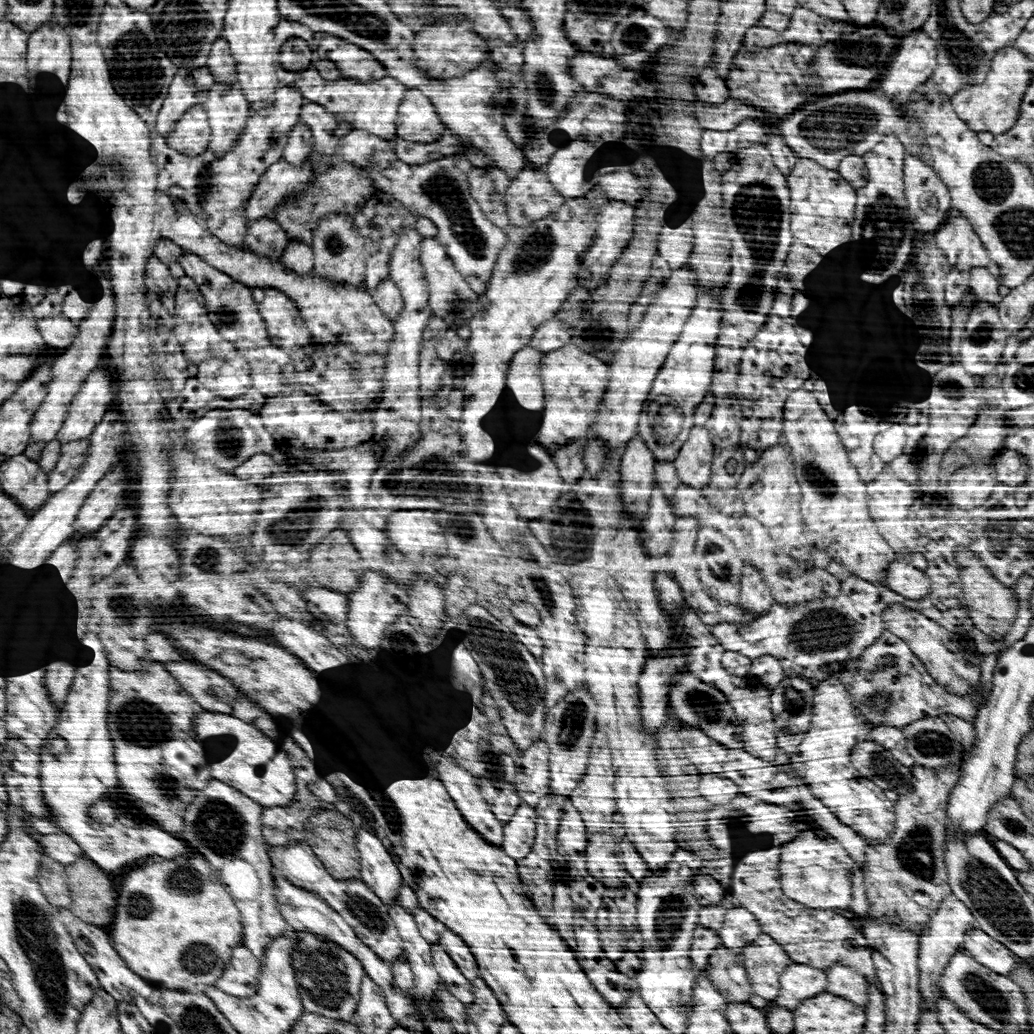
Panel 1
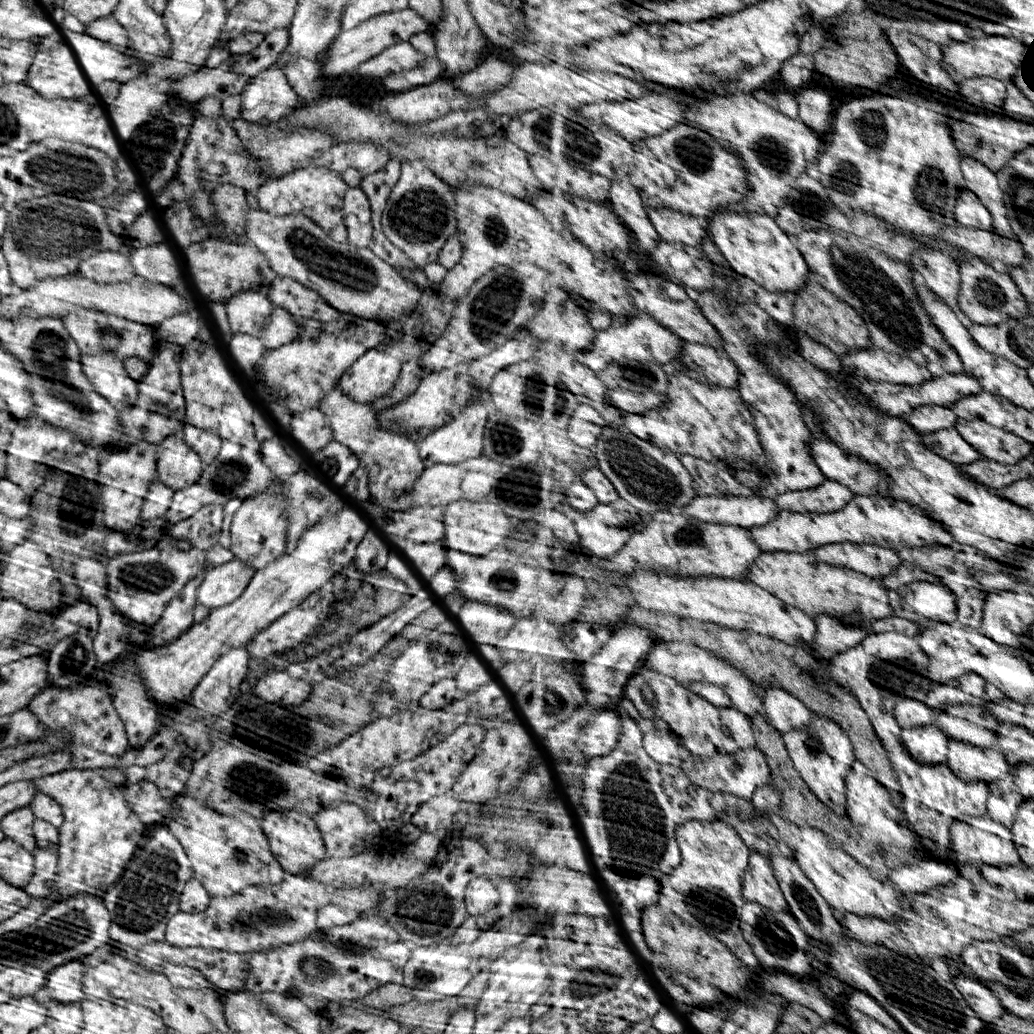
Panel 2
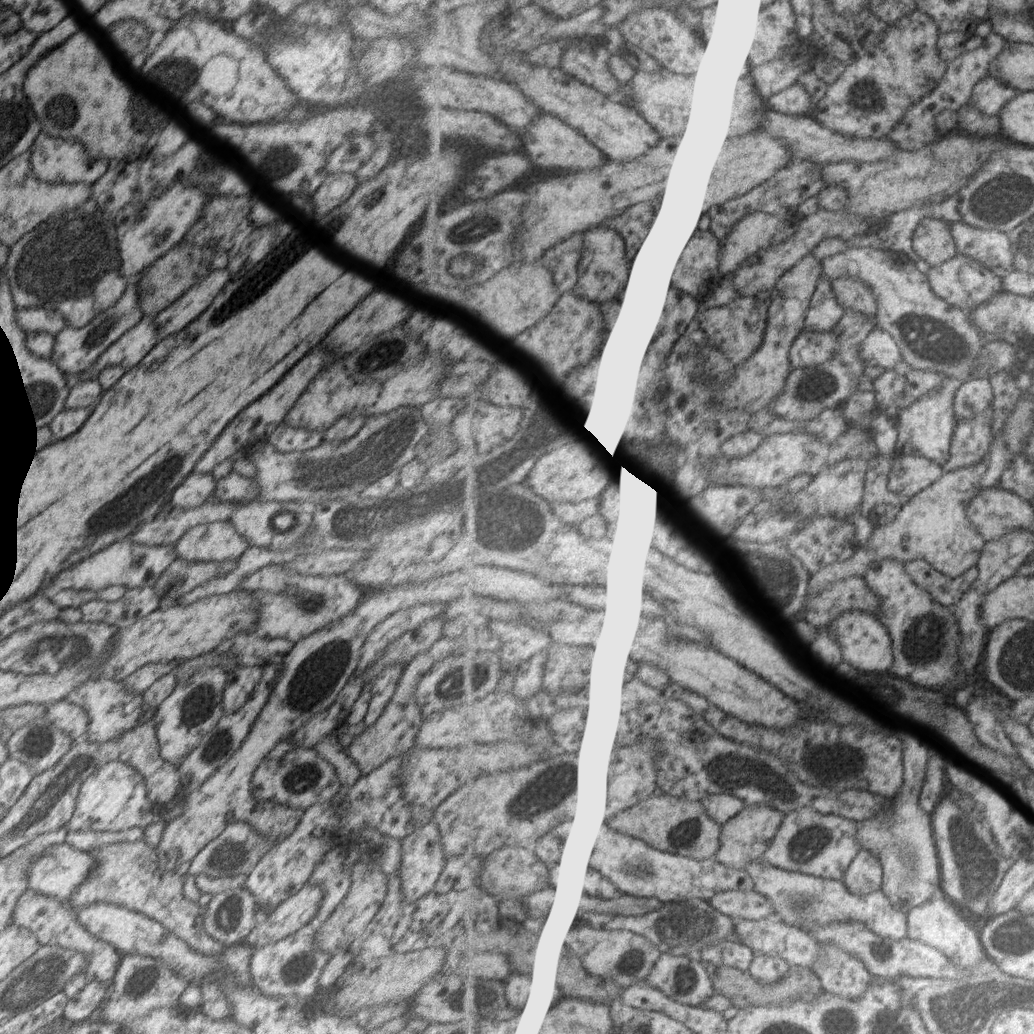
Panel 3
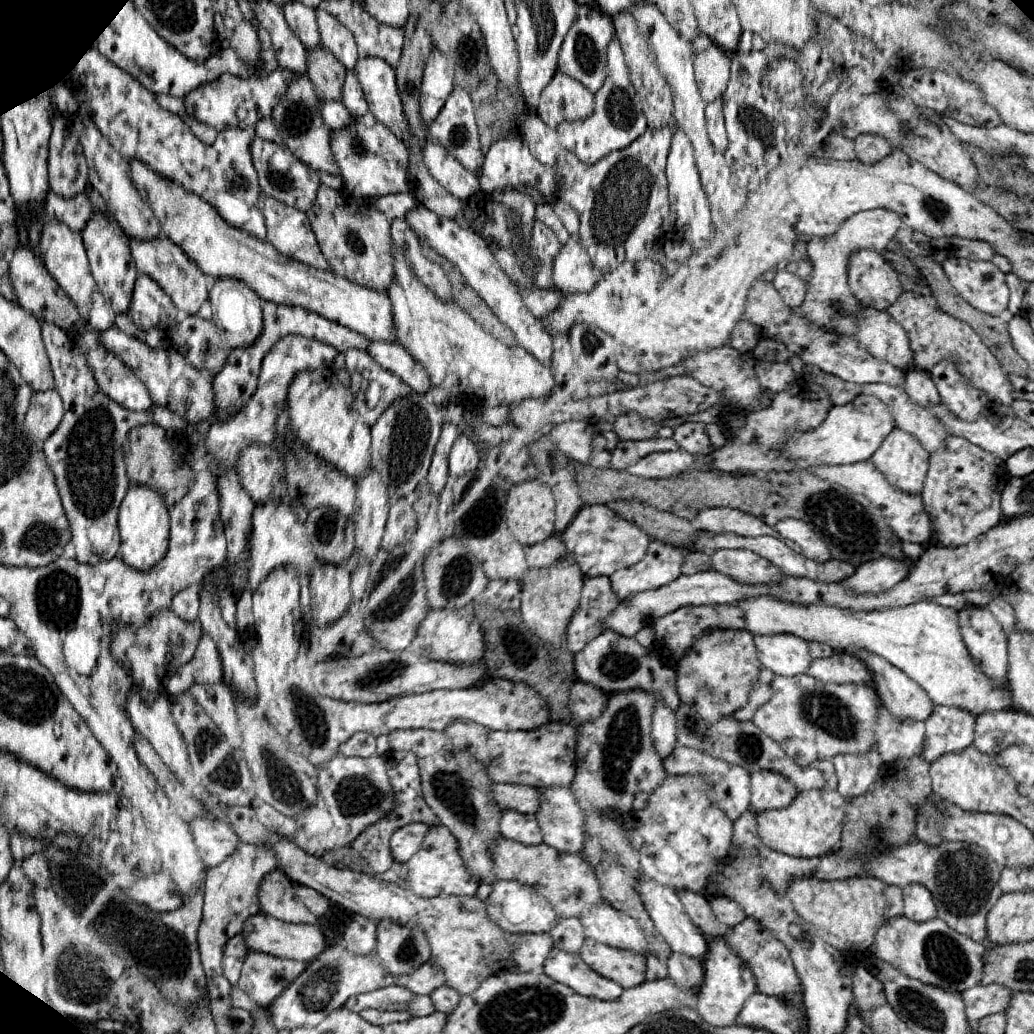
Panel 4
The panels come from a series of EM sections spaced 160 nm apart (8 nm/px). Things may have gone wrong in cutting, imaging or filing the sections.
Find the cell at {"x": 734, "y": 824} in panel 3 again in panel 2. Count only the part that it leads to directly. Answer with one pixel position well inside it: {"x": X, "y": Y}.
{"x": 291, "y": 838}

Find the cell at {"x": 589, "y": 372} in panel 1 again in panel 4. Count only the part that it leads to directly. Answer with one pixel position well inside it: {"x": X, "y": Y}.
{"x": 606, "y": 541}

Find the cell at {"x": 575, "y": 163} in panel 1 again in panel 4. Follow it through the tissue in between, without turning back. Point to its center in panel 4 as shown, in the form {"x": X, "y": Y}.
{"x": 782, "y": 655}

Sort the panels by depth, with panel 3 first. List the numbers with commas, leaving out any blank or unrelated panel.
3, 1, 2, 4

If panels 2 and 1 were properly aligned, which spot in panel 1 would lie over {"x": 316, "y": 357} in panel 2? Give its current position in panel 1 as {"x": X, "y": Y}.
{"x": 330, "y": 321}

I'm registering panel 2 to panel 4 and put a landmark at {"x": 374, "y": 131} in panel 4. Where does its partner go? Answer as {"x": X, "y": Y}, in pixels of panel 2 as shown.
{"x": 879, "y": 706}

